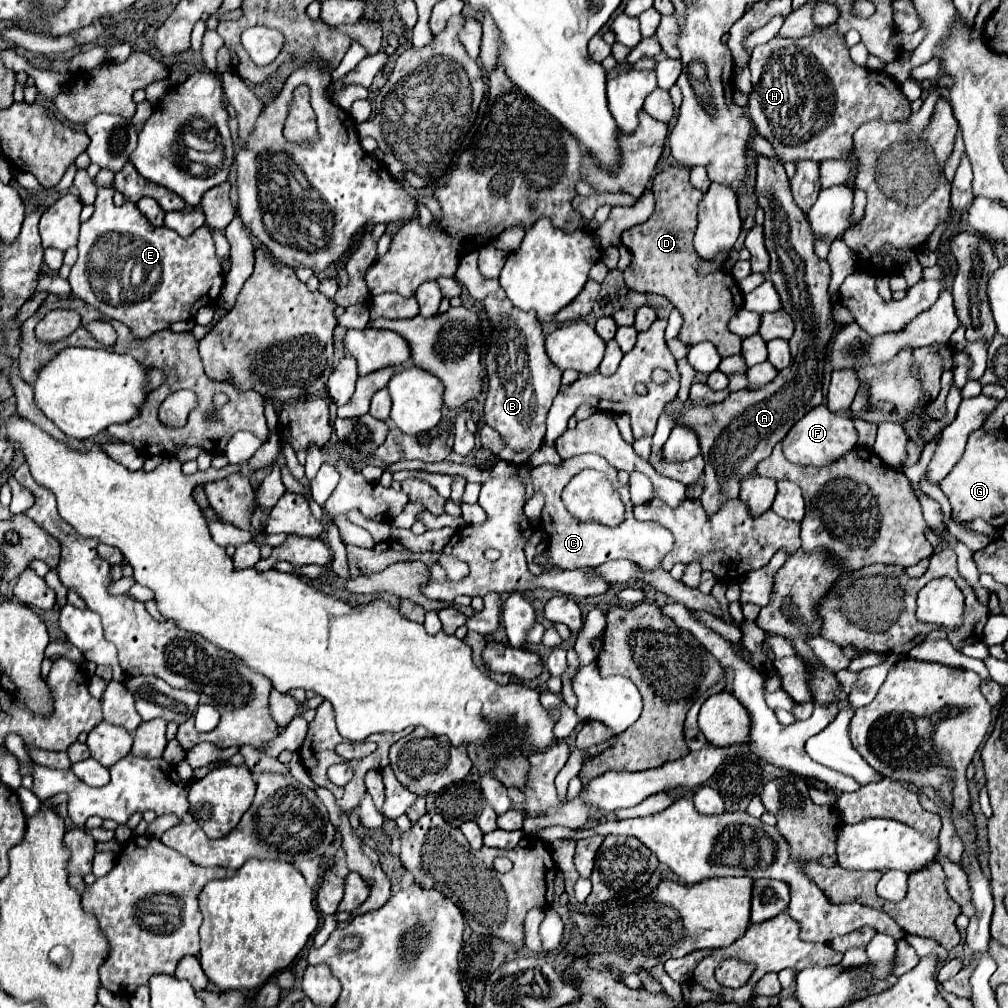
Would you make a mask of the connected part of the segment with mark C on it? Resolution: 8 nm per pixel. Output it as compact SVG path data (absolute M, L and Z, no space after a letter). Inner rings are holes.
M588 453L588 455L580 455L580 457L572 457L572 459L566 459L560 467L552 467L552 465L542 465L542 467L534 467L528 471L528 477L532 481L532 487L534 491L540 491L544 493L544 529L546 529L546 535L548 535L548 547L546 551L542 553L544 559L554 565L554 567L560 567L560 569L576 569L576 567L598 567L606 561L612 561L612 559L630 559L634 561L636 565L640 567L646 567L646 569L656 569L660 567L660 561L664 559L664 555L672 549L672 533L662 527L660 523L650 523L650 521L636 521L634 515L632 515L632 503L630 503L630 495L628 495L628 487L622 487L618 483L618 477L616 477L616 469L612 469L600 455L594 455L594 453ZM582 469L598 469L602 473L606 473L608 481L612 481L616 487L618 487L618 493L626 505L626 519L616 525L616 527L606 527L606 525L600 525L600 523L582 523L582 521L576 521L568 509L564 509L564 503L560 499L560 493L562 489L566 487L566 483L578 475Z

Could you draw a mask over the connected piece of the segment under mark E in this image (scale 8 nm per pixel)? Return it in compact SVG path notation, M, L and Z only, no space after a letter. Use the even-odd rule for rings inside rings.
M98 187L94 207L94 215L80 227L80 257L68 277L76 297L96 307L102 315L106 315L106 319L122 321L126 327L130 327L136 339L146 339L176 321L194 319L200 307L214 305L218 301L222 289L222 267L216 257L212 232L207 224L198 228L190 237L182 239L168 227L152 227L132 201L116 207L112 203L112 189L108 187Z

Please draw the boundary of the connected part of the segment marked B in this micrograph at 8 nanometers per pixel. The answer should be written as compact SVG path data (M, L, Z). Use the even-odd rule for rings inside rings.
M478 251L466 253L460 259L460 267L458 267L454 277L456 277L456 281L460 281L468 289L470 297L484 307L484 313L488 317L490 327L496 327L496 329L492 329L490 345L488 345L488 351L484 355L488 391L486 391L486 403L484 403L484 415L482 417L484 417L484 423L490 425L492 429L496 429L500 433L502 441L504 441L504 449L500 451L500 459L502 461L514 461L514 465L526 465L530 461L530 455L536 449L540 449L542 443L544 443L546 413L552 407L552 401L554 401L556 393L560 391L562 371L548 359L548 355L544 351L544 333L542 333L542 327L540 327L540 321L538 321L536 313L516 309L510 303L510 299L506 297L498 279L488 279L478 271L476 259L478 259Z

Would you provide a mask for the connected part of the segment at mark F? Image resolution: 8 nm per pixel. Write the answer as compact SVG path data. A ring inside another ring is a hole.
M818 405L812 411L808 411L796 425L788 431L788 435L782 441L782 451L788 461L800 463L800 465L814 465L824 467L846 455L856 447L858 433L854 429L854 421L848 419L846 413L832 413L826 409L826 405Z

